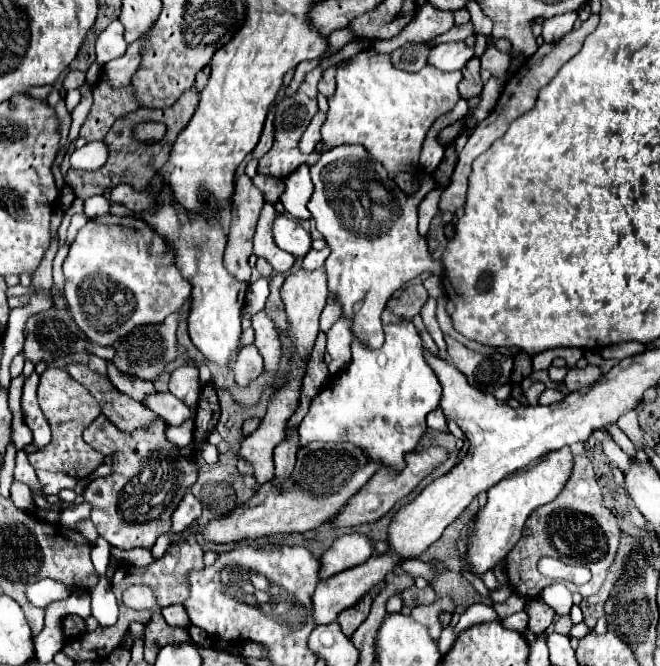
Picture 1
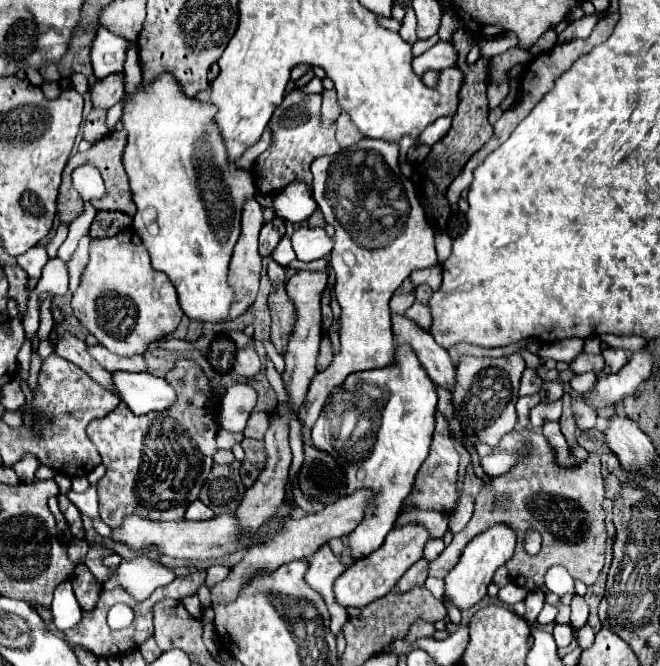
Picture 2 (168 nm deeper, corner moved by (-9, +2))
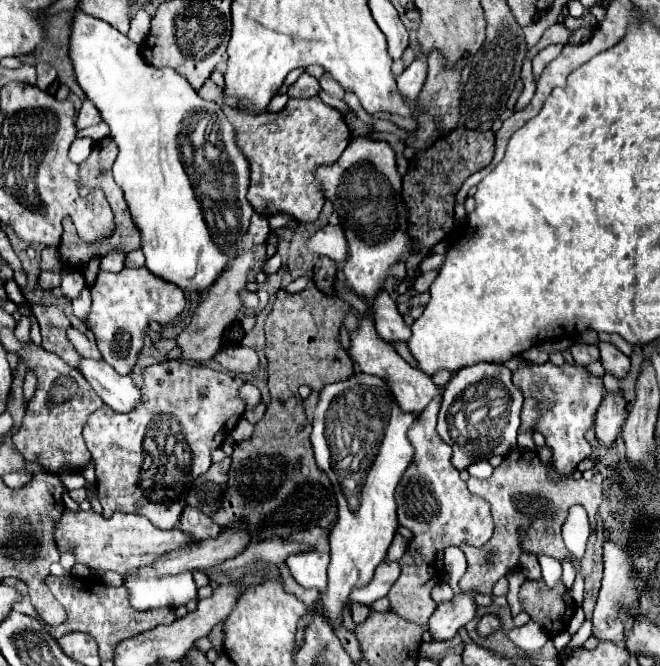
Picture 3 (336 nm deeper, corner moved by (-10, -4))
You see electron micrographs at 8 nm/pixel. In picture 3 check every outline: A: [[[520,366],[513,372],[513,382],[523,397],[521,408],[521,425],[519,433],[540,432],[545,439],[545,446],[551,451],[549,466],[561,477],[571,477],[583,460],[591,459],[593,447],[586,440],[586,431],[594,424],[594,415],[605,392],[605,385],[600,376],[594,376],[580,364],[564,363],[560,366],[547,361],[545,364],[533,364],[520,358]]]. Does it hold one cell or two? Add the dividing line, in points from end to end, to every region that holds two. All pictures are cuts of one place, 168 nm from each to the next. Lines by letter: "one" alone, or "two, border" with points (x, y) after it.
A: one

